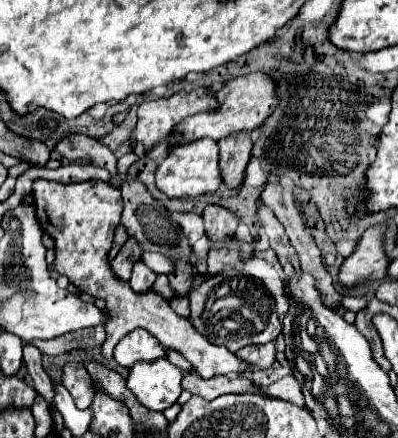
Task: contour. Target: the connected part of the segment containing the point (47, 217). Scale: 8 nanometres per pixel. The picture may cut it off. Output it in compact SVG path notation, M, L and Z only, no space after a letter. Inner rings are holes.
M37 179L33 183L33 197L35 197L39 225L55 241L53 269L59 275L65 275L69 283L73 283L75 287L83 289L85 293L97 299L103 299L107 305L105 307L107 339L101 345L101 357L105 361L111 361L111 353L121 337L125 337L131 329L141 327L151 335L155 335L163 347L179 351L197 369L201 377L233 375L239 371L249 371L249 365L245 361L239 361L235 353L223 349L221 345L207 343L207 339L201 333L197 333L197 329L191 325L189 319L179 317L171 309L169 301L165 301L153 291L139 297L137 293L131 293L129 283L115 281L115 277L111 277L107 253L113 247L113 231L119 225L121 211L123 211L119 189L113 189L109 183L101 179L89 179L71 185Z

